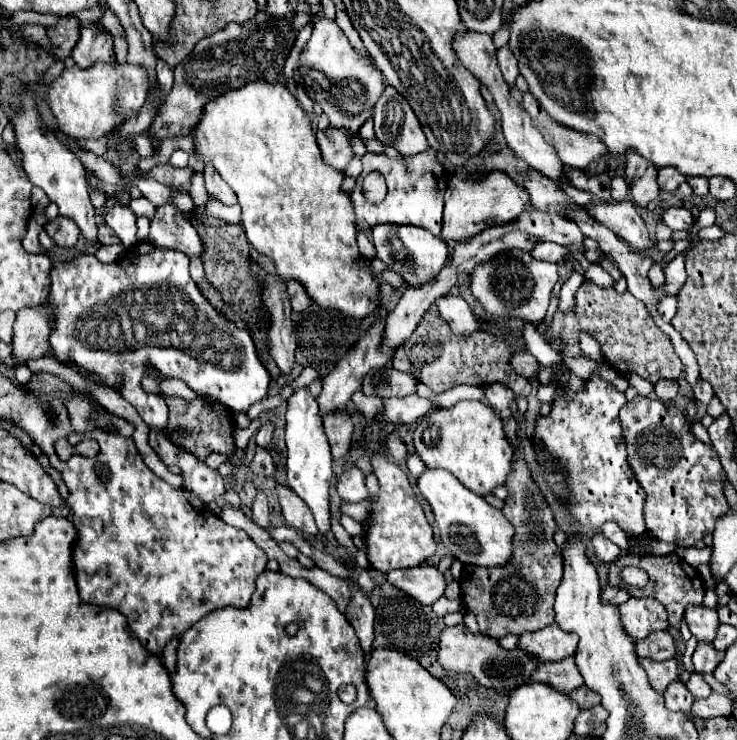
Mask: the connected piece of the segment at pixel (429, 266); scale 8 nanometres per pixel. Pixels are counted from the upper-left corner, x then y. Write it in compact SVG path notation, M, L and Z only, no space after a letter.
M406 225L406 227L372 227L372 241L378 251L378 259L382 259L392 271L400 273L408 285L422 285L426 281L432 281L434 275L446 265L448 261L448 245L440 237L432 237L430 231L424 231L422 227Z

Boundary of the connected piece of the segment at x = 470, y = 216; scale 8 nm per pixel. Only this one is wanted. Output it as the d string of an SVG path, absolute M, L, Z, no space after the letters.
M494 171L490 173L482 183L464 181L458 175L448 175L448 187L444 195L444 227L442 227L442 239L446 241L460 241L470 239L476 233L494 227L516 221L524 207L530 205L530 195L524 185L518 185L508 173Z

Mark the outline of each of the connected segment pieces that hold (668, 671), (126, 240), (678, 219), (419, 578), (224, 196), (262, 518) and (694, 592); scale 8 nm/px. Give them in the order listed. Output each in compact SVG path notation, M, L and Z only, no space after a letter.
M640 659L642 667L648 673L650 685L658 691L664 693L666 687L678 679L678 663L676 659L668 659L668 661L652 661L652 659Z
M120 203L108 207L104 221L122 239L124 247L136 245L136 215L130 211L130 207L120 205Z
M670 207L664 211L662 221L672 229L672 231L688 231L694 225L692 213L682 209L682 207Z
M432 565L390 571L386 575L386 579L394 587L412 595L422 605L432 605L436 599L440 599L444 595L444 589L446 589L446 583L448 583L446 577Z
M204 165L204 181L206 181L206 191L210 193L210 197L222 201L224 205L234 205L236 203L236 195L230 191L230 187L218 177L218 173L214 171L212 165Z
M258 491L256 495L256 501L252 503L252 511L254 511L254 521L268 529L270 527L270 521L268 521L268 499L266 499L266 493L264 491Z
M670 553L670 555L664 555L664 557L632 557L632 555L622 555L612 567L610 567L610 573L608 573L608 583L610 585L616 585L616 587L624 587L626 583L622 581L622 575L620 571L624 567L638 567L638 569L644 569L648 573L648 585L644 589L638 589L638 587L630 587L628 585L628 591L632 597L654 597L658 599L666 611L668 611L668 621L670 621L670 627L674 629L680 629L680 621L682 621L682 611L686 609L686 605L690 603L696 603L700 605L702 599L704 599L704 583L702 583L702 577L700 573L688 565L684 559L680 559L678 555Z

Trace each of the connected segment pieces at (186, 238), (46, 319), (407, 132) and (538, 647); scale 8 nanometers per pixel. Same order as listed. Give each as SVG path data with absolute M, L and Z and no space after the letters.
M160 205L156 217L150 225L150 237L156 247L182 251L188 257L200 257L204 253L204 243L200 241L190 217L176 209L176 205Z
M40 305L36 309L20 309L16 313L14 323L14 339L12 339L12 355L16 359L28 361L44 357L50 349L50 333L52 333L52 309L48 305Z
M386 85L374 107L372 119L376 139L382 145L390 145L406 157L428 149L428 141L418 123L418 117L414 115L408 101L392 85Z
M552 623L540 631L520 635L518 647L536 655L540 661L562 661L576 655L578 635L566 633L558 627L558 623Z

